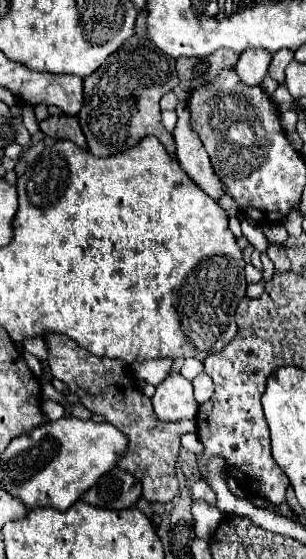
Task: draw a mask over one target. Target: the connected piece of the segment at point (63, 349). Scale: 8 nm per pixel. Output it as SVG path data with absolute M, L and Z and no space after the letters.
M54 333L54 335L46 335L44 339L50 347L48 367L52 375L64 381L70 387L70 391L82 399L84 407L88 407L92 413L104 415L108 423L112 423L116 429L120 429L128 437L130 441L128 453L120 459L118 467L122 471L128 471L142 483L142 497L146 501L168 503L178 489L176 457L180 451L180 435L188 431L194 433L196 423L194 421L162 423L154 415L150 399L136 391L132 373L128 365L122 363L120 359L96 357L90 351L78 347L78 343L66 335Z

